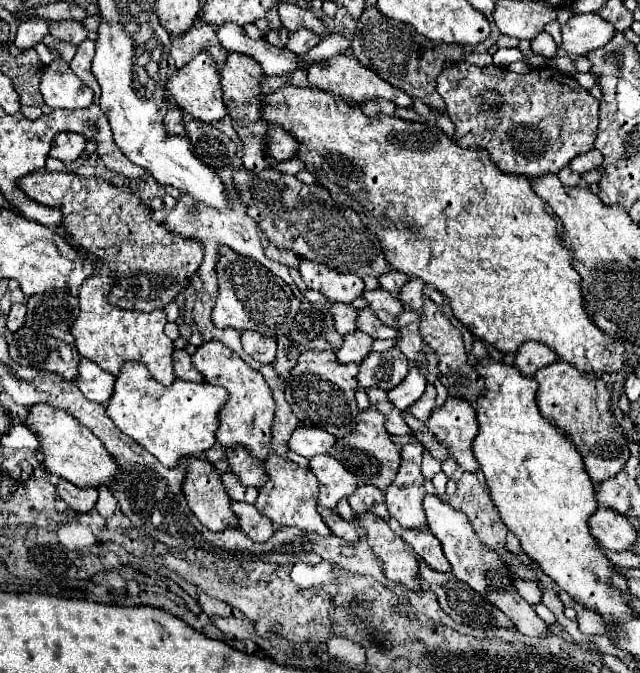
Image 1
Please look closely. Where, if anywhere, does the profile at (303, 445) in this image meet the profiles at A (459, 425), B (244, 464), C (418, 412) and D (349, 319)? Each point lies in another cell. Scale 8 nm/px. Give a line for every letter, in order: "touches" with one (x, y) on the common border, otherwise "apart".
A: apart
B: apart
C: apart
D: apart

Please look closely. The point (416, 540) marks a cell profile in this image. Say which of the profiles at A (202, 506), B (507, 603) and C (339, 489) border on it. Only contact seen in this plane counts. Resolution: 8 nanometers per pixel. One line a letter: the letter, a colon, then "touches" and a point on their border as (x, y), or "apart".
A: apart
B: apart
C: apart

